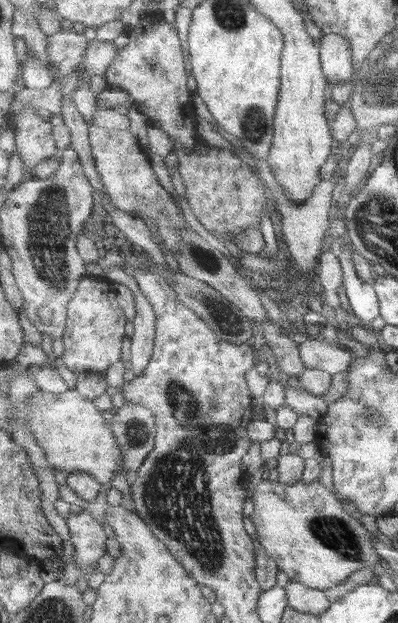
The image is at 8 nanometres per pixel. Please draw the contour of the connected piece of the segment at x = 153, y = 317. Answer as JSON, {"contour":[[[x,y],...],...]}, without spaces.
{"contour":[[[111,254],[113,264],[111,268],[116,268],[110,276],[114,284],[121,283],[127,285],[136,297],[136,318],[132,320],[134,334],[131,339],[131,360],[130,366],[136,376],[140,376],[148,364],[151,362],[154,346],[155,334],[157,331],[157,314],[153,309],[152,303],[144,298],[138,282],[134,280],[134,275],[124,272],[124,265],[118,262]]]}

